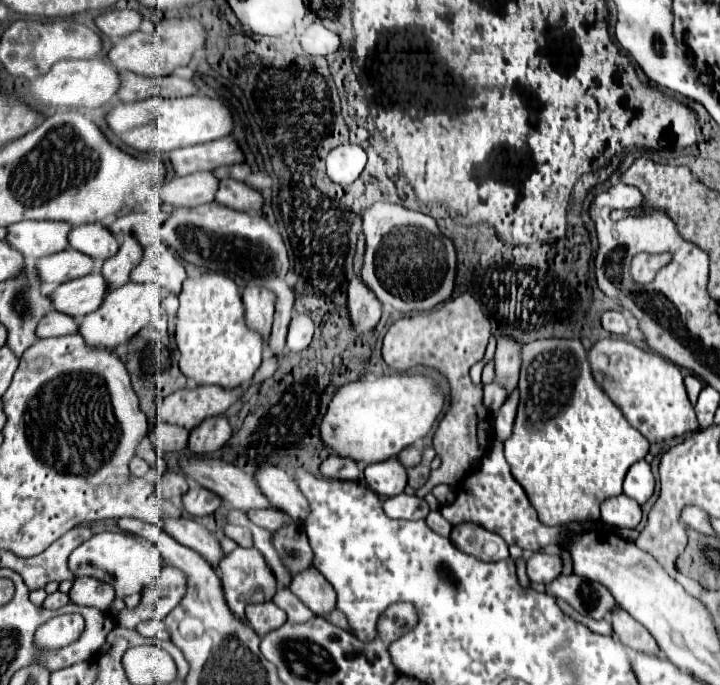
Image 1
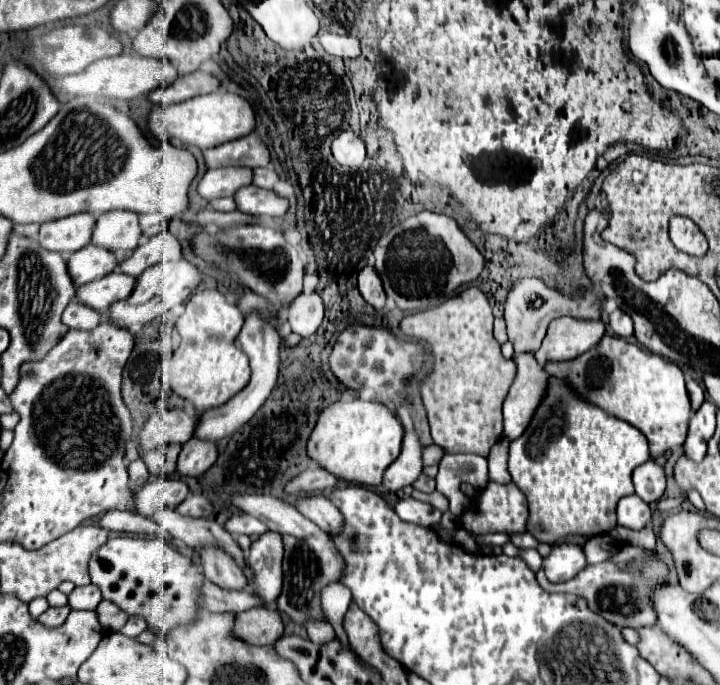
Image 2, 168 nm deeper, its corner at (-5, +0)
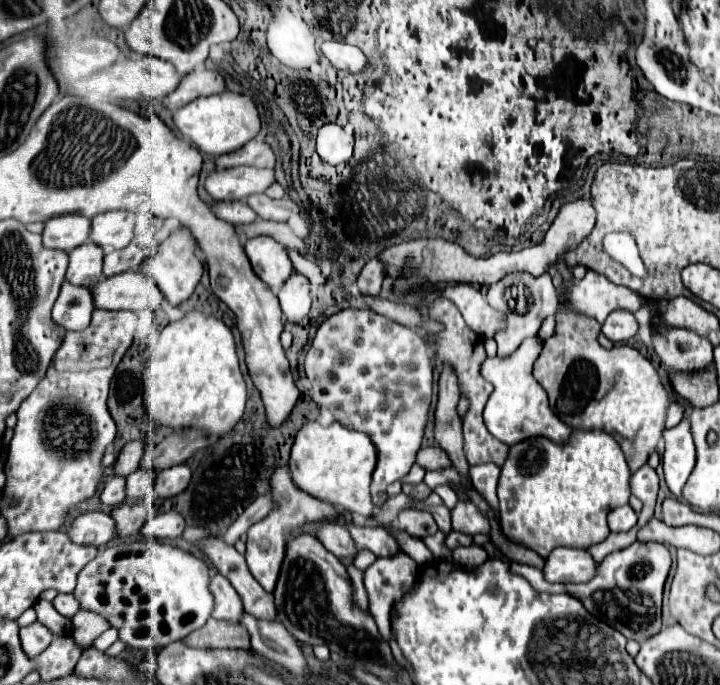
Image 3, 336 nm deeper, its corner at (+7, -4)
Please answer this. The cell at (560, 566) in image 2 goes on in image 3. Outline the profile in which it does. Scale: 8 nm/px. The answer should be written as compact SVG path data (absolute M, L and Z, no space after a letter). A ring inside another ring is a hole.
M554 548L542 568L548 582L588 582L594 576L596 562L586 550Z

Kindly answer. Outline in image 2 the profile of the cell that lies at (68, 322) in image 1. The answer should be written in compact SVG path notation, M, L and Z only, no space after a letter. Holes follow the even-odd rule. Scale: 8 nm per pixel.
M72 300L64 314L62 314L62 322L68 326L68 328L78 328L78 330L92 330L98 326L100 322L100 314L92 308L88 308L86 304L80 304L76 300Z

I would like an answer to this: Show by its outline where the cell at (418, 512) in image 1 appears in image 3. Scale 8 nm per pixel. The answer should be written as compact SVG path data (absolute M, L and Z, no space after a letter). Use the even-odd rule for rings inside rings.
M414 508L402 510L398 514L398 528L412 536L420 536L420 538L426 538L438 530L438 526L428 510L414 510Z

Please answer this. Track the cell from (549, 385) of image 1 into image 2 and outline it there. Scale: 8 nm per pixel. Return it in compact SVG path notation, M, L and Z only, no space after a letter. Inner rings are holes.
M550 378L546 398L536 410L528 430L510 442L508 470L528 502L528 532L538 542L556 546L566 536L592 538L610 532L616 526L618 500L634 494L632 470L646 460L650 460L650 452L646 438L638 428L580 400L564 380Z

